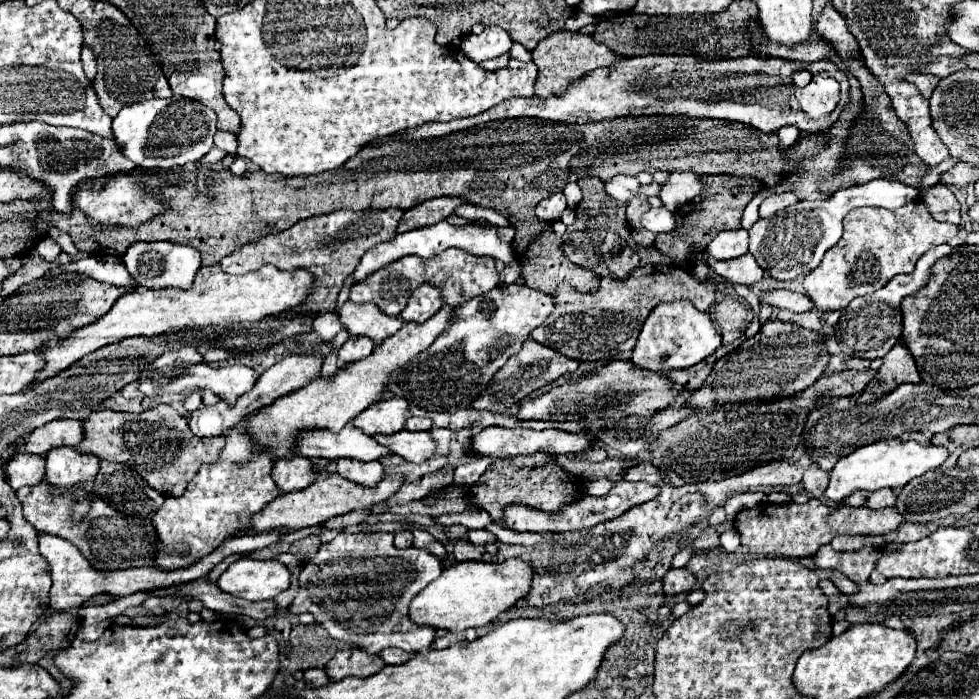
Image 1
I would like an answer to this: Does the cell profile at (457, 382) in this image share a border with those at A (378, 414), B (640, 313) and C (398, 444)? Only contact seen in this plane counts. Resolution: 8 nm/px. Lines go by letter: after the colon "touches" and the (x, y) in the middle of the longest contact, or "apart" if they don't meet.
A: touches (403, 399)
B: touches (554, 306)
C: apart

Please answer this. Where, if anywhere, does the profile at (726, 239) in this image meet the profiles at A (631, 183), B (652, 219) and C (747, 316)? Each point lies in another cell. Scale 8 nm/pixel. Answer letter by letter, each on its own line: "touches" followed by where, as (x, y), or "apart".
A: apart
B: apart
C: apart

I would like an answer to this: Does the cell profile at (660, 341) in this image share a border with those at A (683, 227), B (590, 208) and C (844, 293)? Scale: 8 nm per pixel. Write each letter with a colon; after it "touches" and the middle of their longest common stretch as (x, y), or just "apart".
A: apart
B: apart
C: apart

